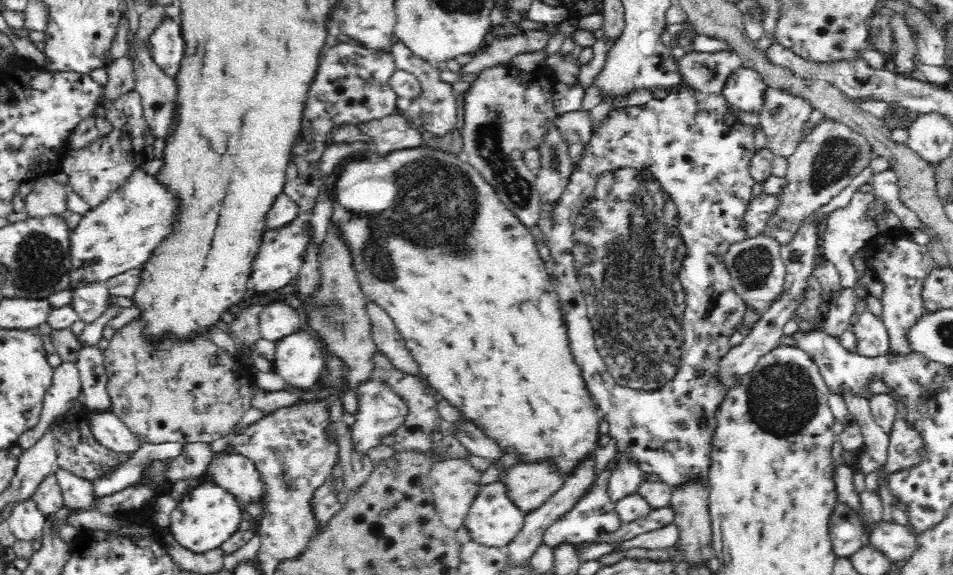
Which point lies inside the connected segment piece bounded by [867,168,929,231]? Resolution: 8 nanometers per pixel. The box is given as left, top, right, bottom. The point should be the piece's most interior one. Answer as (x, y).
(885, 184)

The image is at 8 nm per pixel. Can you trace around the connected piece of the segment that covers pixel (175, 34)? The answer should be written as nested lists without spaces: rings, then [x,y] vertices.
[[[166,17],[150,35],[156,65],[172,78],[179,73],[180,65],[183,64],[187,53],[180,21],[178,18]]]

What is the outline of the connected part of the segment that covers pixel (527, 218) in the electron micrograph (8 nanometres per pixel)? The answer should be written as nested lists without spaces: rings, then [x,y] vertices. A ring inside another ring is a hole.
[[[510,64],[485,68],[478,74],[478,78],[470,83],[470,88],[464,93],[464,128],[461,132],[463,150],[468,152],[470,164],[478,170],[486,182],[494,187],[506,208],[511,210],[528,228],[539,226],[543,205],[537,189],[537,175],[526,164],[523,154],[528,149],[536,149],[538,145],[543,144],[544,137],[556,129],[556,120],[559,117],[554,110],[552,85],[547,82],[534,82],[531,78],[531,73],[521,71]]]

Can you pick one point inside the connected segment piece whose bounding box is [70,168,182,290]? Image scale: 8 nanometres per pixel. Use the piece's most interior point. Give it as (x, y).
(121, 234)

